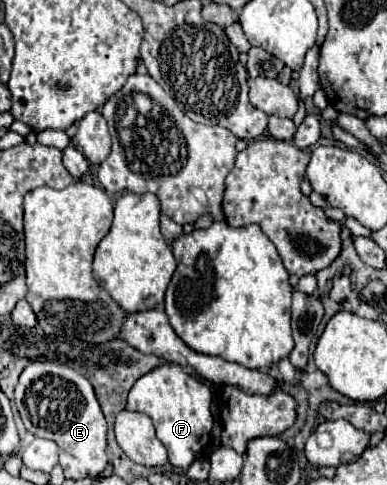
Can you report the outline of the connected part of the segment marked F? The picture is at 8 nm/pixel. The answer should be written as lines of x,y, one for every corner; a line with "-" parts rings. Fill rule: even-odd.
164,365
134,383
128,395
126,409
146,413
156,427
158,439
168,451
170,465
188,469
196,459
202,457
202,453
206,453
210,445
210,431
214,425
210,403
212,395
204,381
184,373
178,365

